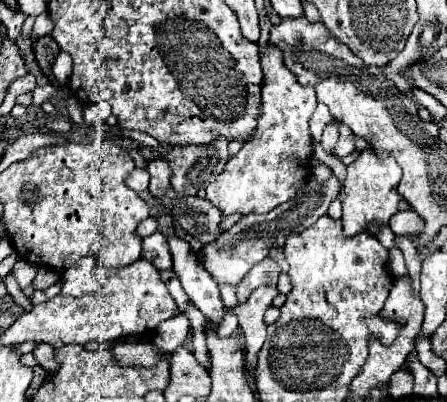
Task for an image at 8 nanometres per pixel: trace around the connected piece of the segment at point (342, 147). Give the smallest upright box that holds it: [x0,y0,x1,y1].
[331,123,355,157]

